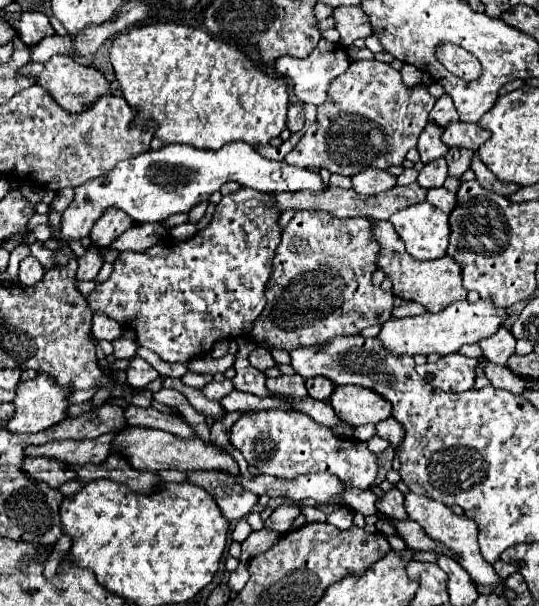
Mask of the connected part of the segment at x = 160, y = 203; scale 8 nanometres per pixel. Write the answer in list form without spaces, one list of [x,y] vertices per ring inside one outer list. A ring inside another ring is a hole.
[[[229,142],[219,150],[197,150],[193,146],[187,144],[165,144],[159,150],[149,150],[143,154],[137,154],[133,158],[121,160],[111,172],[107,172],[105,176],[93,178],[81,186],[75,188],[75,198],[73,202],[67,206],[67,210],[61,214],[61,232],[63,238],[75,238],[81,240],[83,236],[89,236],[91,226],[95,224],[95,220],[111,206],[121,208],[123,212],[127,212],[135,222],[163,222],[165,218],[169,218],[171,214],[179,214],[179,212],[189,212],[193,206],[197,206],[199,202],[209,200],[209,196],[213,192],[217,192],[225,182],[237,182],[241,186],[249,186],[255,188],[259,192],[297,192],[297,190],[313,190],[319,192],[325,188],[323,180],[319,174],[311,172],[309,168],[299,168],[299,166],[291,166],[285,160],[269,160],[265,156],[261,156],[253,146],[249,146],[247,142]]]

